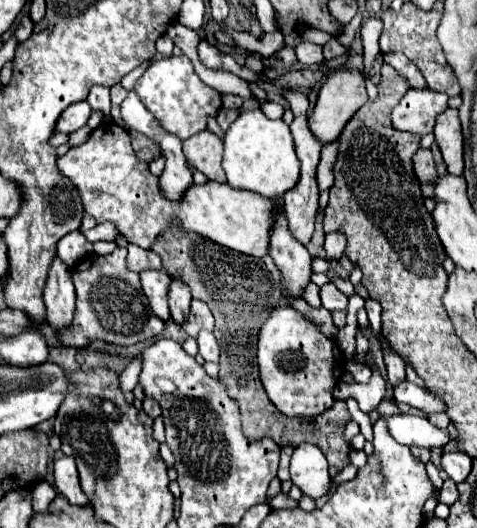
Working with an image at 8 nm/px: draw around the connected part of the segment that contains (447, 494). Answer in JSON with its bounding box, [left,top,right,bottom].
[440,479,458,505]

